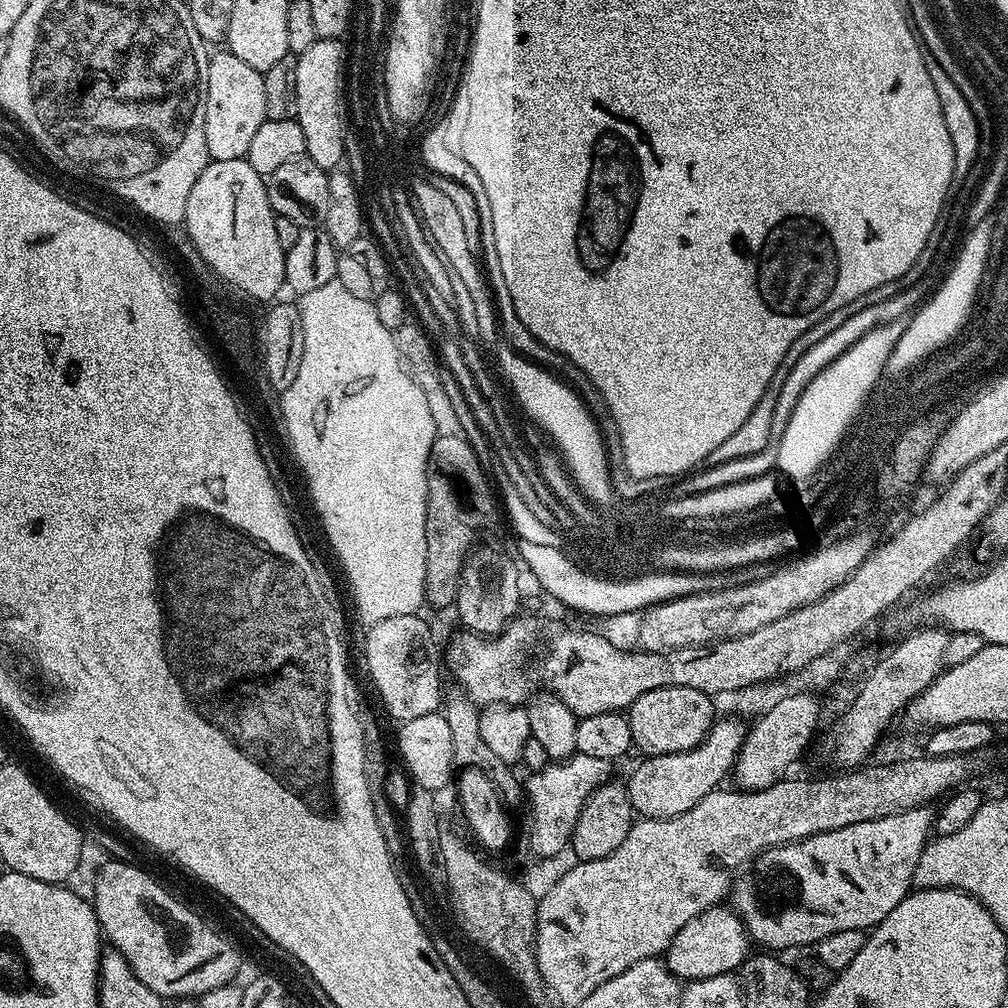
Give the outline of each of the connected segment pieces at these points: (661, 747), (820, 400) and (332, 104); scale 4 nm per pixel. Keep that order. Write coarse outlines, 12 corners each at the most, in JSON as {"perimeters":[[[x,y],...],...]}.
{"perimeters":[[[686,686],[642,694],[626,710],[635,751],[696,748],[713,697]],[[862,338],[798,398],[775,467],[804,481],[876,378]],[[317,38],[296,57],[304,155],[345,163],[346,44]]]}

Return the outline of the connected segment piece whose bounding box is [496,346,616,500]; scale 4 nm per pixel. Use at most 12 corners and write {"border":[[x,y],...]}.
{"border":[[496,352],[520,400],[564,444],[576,480],[608,500],[608,464],[595,415],[559,376]]}

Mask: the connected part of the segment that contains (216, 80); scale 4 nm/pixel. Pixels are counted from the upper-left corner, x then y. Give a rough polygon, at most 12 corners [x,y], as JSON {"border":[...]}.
{"border":[[227,50],[206,74],[206,150],[243,160],[266,119],[264,73]]}

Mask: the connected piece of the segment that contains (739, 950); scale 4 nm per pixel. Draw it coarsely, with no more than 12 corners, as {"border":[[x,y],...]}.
{"border":[[731,907],[707,908],[674,934],[681,982],[727,976],[750,937]]}

